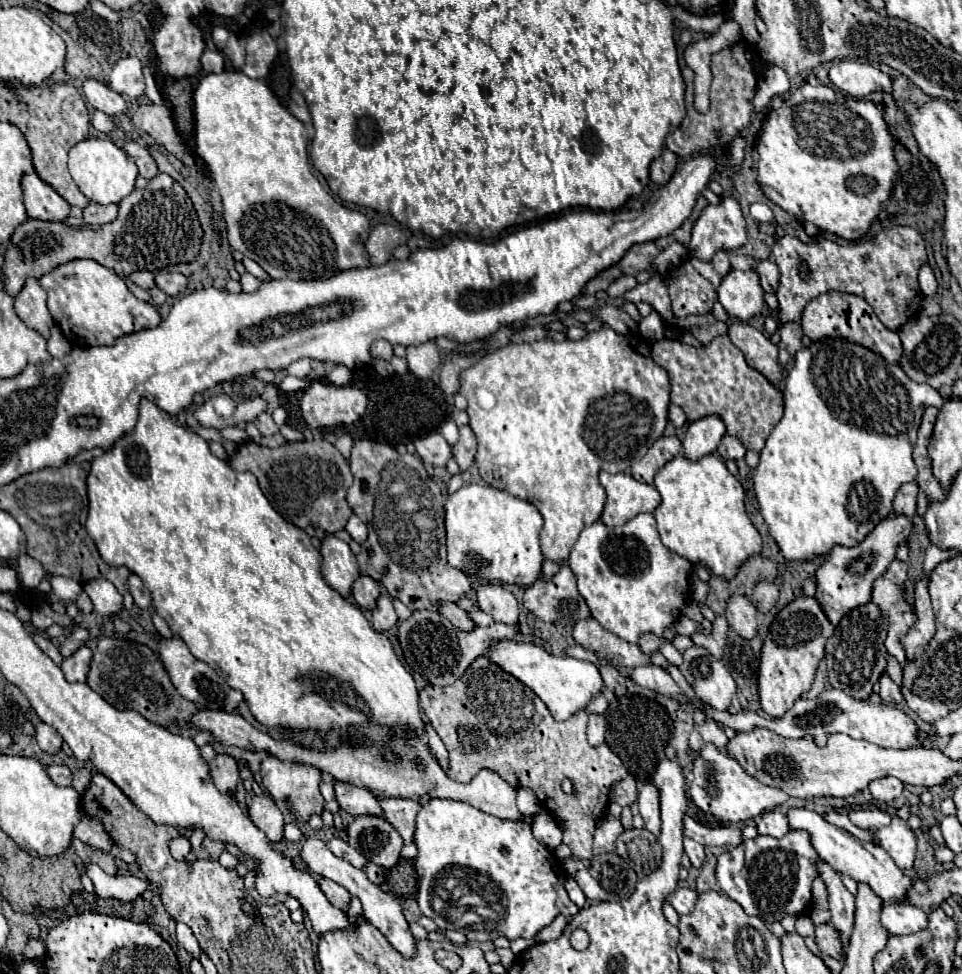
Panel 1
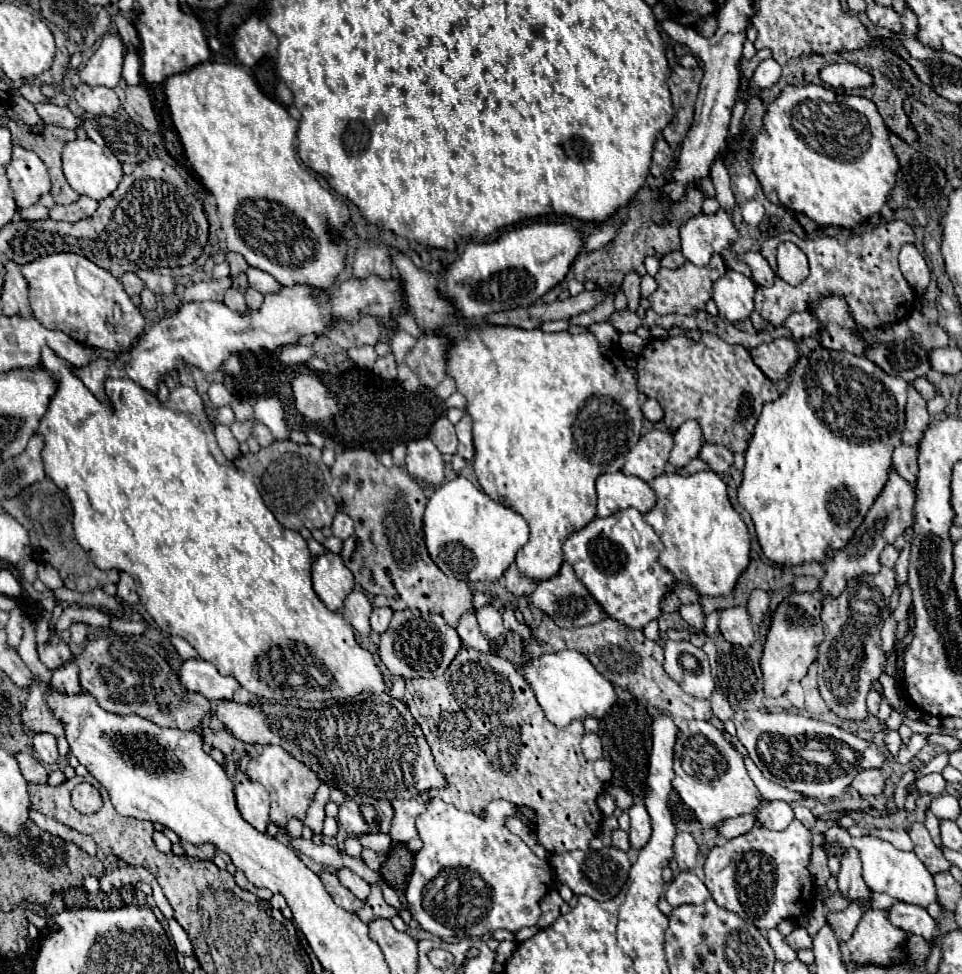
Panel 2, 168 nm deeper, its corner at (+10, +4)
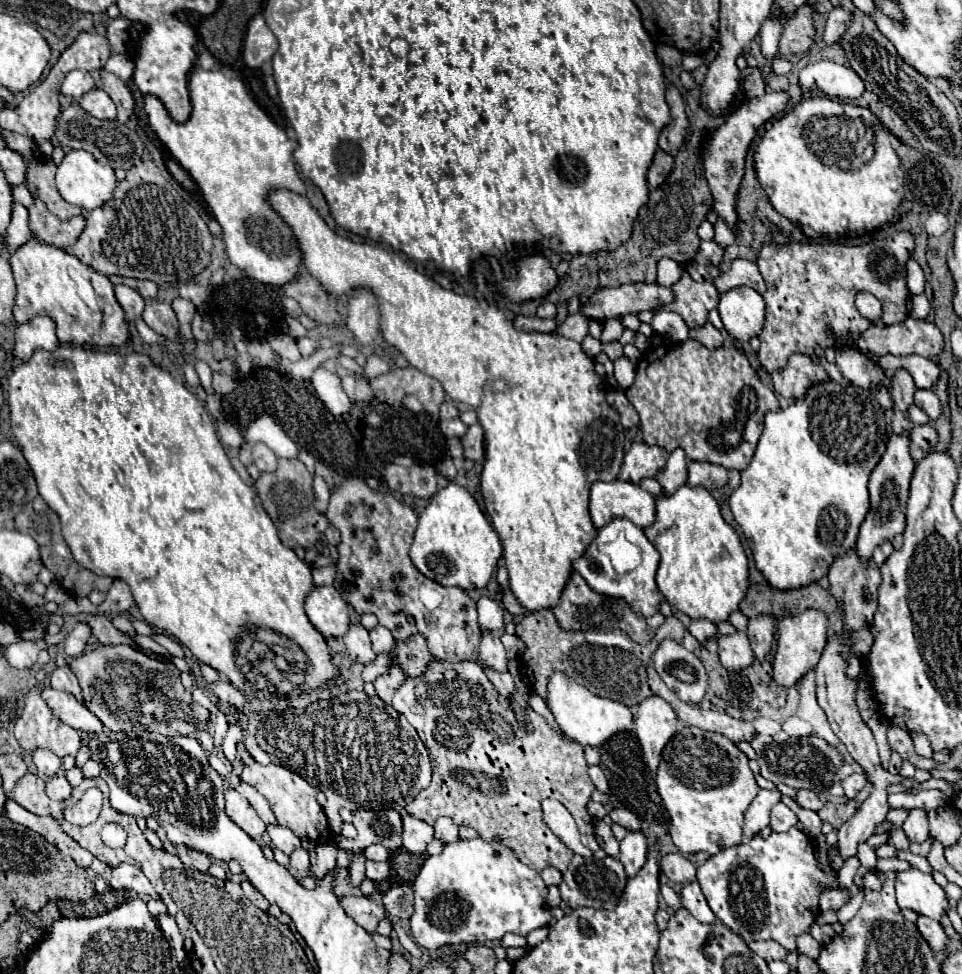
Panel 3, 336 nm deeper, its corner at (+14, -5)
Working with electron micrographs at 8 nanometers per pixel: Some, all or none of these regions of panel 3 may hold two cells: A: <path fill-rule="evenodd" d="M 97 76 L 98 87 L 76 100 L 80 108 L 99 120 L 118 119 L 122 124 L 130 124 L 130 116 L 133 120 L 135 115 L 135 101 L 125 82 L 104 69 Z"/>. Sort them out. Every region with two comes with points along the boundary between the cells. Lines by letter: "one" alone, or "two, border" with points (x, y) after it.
A: two, border (99, 84), (116, 106), (117, 118)

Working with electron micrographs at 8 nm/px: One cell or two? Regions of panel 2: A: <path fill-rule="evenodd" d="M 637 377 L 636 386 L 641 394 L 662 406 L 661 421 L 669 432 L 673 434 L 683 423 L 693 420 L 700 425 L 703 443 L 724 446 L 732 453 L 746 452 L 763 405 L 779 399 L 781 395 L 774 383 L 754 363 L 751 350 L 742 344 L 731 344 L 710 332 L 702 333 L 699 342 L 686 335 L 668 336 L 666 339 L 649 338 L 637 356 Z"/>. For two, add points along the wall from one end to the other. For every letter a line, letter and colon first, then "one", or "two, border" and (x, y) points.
A: one

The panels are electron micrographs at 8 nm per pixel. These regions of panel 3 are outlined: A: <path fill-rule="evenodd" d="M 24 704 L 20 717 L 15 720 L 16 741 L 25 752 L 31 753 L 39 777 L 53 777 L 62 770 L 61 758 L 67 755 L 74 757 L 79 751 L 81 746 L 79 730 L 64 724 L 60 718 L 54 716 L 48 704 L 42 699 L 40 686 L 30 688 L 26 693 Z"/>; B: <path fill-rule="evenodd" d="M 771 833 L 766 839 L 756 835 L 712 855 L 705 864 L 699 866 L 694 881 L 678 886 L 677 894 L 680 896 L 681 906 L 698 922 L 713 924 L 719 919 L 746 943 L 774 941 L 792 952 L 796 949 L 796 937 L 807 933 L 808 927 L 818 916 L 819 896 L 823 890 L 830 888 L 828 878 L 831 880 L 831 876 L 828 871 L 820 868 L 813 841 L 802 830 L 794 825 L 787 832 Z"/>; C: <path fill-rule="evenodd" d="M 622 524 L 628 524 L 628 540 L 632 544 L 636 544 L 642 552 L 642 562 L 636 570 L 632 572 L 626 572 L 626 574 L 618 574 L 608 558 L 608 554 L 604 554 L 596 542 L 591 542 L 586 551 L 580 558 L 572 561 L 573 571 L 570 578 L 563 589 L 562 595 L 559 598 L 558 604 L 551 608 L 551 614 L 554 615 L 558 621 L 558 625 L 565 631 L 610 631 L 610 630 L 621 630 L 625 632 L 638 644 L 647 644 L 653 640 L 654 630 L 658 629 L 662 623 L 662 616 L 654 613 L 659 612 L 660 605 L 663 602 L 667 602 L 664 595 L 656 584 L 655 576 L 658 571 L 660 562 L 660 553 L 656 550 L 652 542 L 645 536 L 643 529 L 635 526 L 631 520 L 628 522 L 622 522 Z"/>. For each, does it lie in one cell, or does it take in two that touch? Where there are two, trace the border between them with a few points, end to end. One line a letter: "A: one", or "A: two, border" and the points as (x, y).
A: two, border (31, 753), (37, 747), (46, 748), (53, 751), (60, 758)
B: two, border (696, 878), (701, 893), (717, 918)
C: two, border (573, 571), (594, 591), (603, 595), (621, 598), (637, 615), (643, 617), (652, 616)

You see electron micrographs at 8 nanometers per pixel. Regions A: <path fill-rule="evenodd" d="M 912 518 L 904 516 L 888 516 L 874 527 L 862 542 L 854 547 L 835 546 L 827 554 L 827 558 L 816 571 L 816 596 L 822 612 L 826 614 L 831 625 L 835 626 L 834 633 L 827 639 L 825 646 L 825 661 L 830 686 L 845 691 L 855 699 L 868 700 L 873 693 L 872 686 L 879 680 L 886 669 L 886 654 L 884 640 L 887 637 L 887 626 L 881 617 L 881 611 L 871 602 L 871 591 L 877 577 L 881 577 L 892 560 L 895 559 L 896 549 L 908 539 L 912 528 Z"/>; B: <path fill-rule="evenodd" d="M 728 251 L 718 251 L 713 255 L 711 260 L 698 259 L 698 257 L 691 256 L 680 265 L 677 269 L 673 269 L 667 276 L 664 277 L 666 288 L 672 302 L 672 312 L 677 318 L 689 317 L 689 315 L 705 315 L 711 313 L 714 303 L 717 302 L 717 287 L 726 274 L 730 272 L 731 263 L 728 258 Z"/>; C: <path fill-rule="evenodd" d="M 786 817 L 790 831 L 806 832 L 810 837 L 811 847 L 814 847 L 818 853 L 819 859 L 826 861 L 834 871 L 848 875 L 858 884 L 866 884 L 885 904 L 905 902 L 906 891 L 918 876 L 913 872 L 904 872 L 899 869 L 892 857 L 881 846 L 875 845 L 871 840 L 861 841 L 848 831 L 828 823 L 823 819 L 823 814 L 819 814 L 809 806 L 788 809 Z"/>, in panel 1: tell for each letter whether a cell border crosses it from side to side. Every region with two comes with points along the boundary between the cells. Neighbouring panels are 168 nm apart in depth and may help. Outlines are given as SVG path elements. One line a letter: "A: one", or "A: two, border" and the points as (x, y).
A: two, border (870, 602), (856, 606), (837, 623), (837, 626)
B: one
C: one

